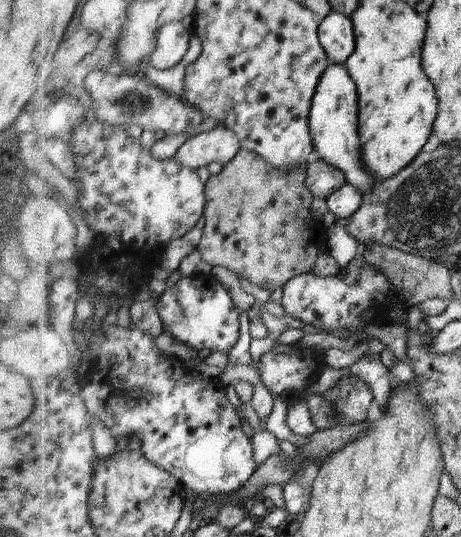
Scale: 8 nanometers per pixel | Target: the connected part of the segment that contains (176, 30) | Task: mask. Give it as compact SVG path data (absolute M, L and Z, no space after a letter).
M171 22L161 28L158 33L158 48L151 56L151 63L160 70L168 70L179 65L189 53L193 30L189 30L182 22Z

